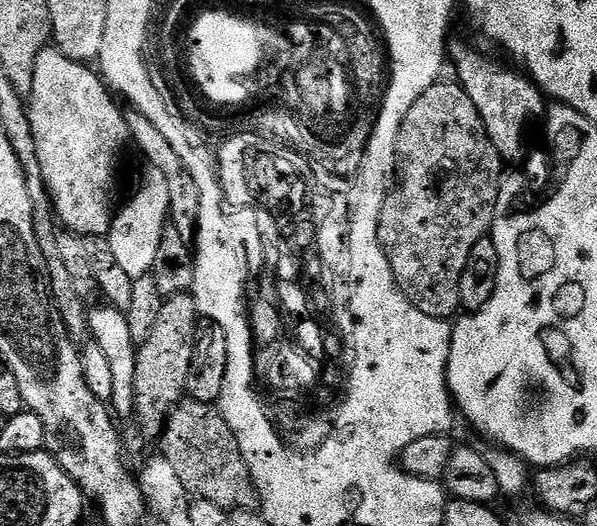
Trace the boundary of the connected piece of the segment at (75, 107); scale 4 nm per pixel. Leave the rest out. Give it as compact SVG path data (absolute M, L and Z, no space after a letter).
M48 45L37 53L35 58L35 68L33 69L33 81L31 82L31 93L25 99L27 105L27 116L29 125L33 133L33 141L37 147L37 165L41 165L41 177L45 177L47 194L51 201L51 206L57 216L58 222L63 223L68 232L77 235L105 235L110 236L111 220L115 217L117 202L115 203L115 170L119 167L119 154L123 151L123 146L128 146L129 136L127 134L127 116L124 108L119 108L116 96L112 94L102 78L88 64L78 63L60 53L59 48Z

